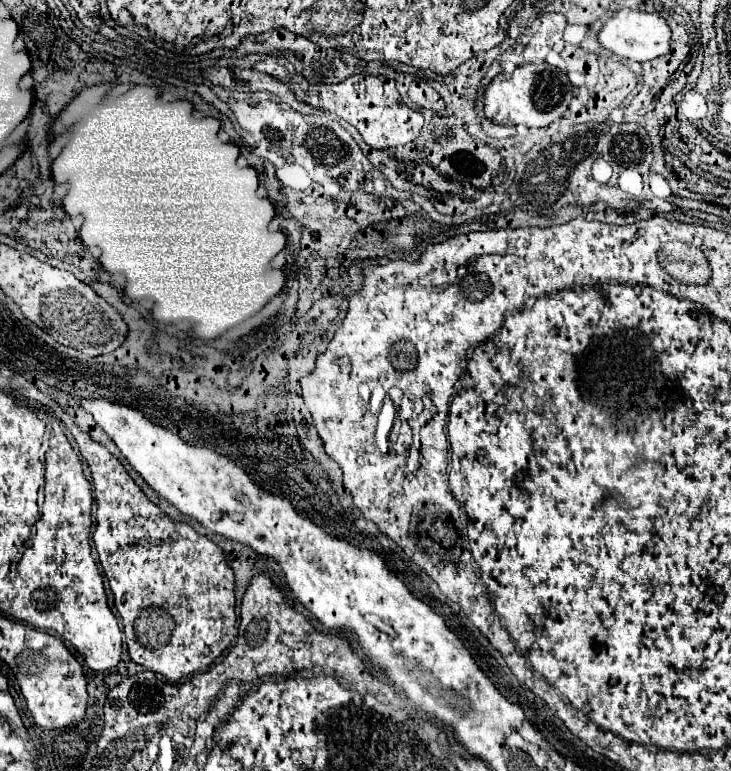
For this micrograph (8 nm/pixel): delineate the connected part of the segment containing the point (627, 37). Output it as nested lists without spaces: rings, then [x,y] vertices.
[[[623,8],[619,10],[617,14],[613,14],[605,24],[603,28],[599,30],[599,44],[621,56],[621,58],[627,58],[627,60],[633,60],[633,62],[649,62],[657,56],[663,56],[669,52],[669,38],[671,38],[671,30],[667,26],[667,22],[659,16],[659,14],[647,14],[647,12],[641,12],[641,10],[631,10],[631,8]]]

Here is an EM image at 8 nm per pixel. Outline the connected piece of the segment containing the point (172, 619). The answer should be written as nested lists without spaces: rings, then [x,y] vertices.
[[[57,408],[55,414],[73,434],[83,460],[89,462],[91,468],[97,500],[97,528],[93,532],[93,542],[99,554],[101,568],[109,580],[109,588],[115,596],[115,608],[123,622],[125,642],[131,660],[151,672],[163,674],[167,682],[179,682],[181,678],[187,678],[191,674],[205,672],[223,654],[223,650],[237,642],[238,637],[233,594],[235,580],[233,570],[227,566],[223,550],[209,538],[197,534],[189,524],[169,520],[141,492],[141,488],[133,482],[123,464],[105,446],[93,442],[85,432],[81,432],[61,408]]]

